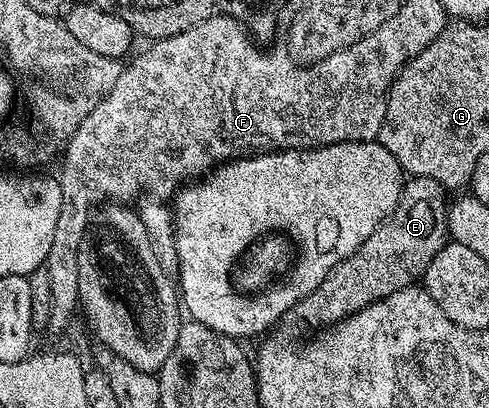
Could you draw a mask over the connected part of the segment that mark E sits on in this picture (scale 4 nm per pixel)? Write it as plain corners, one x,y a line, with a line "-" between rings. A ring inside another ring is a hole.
408,176
401,184
401,196
395,205
395,209
359,245
359,249
351,257
347,257
339,265
335,265
329,276
321,282
307,297
303,297
293,306
292,318
302,319
312,329
323,329
328,325
340,323
348,315
354,315
362,311
368,303
374,303
380,299
386,299
391,293
395,293
404,287
412,287
424,276
427,265
443,249
449,239
449,203
447,202
446,188
439,181
431,181
431,177

